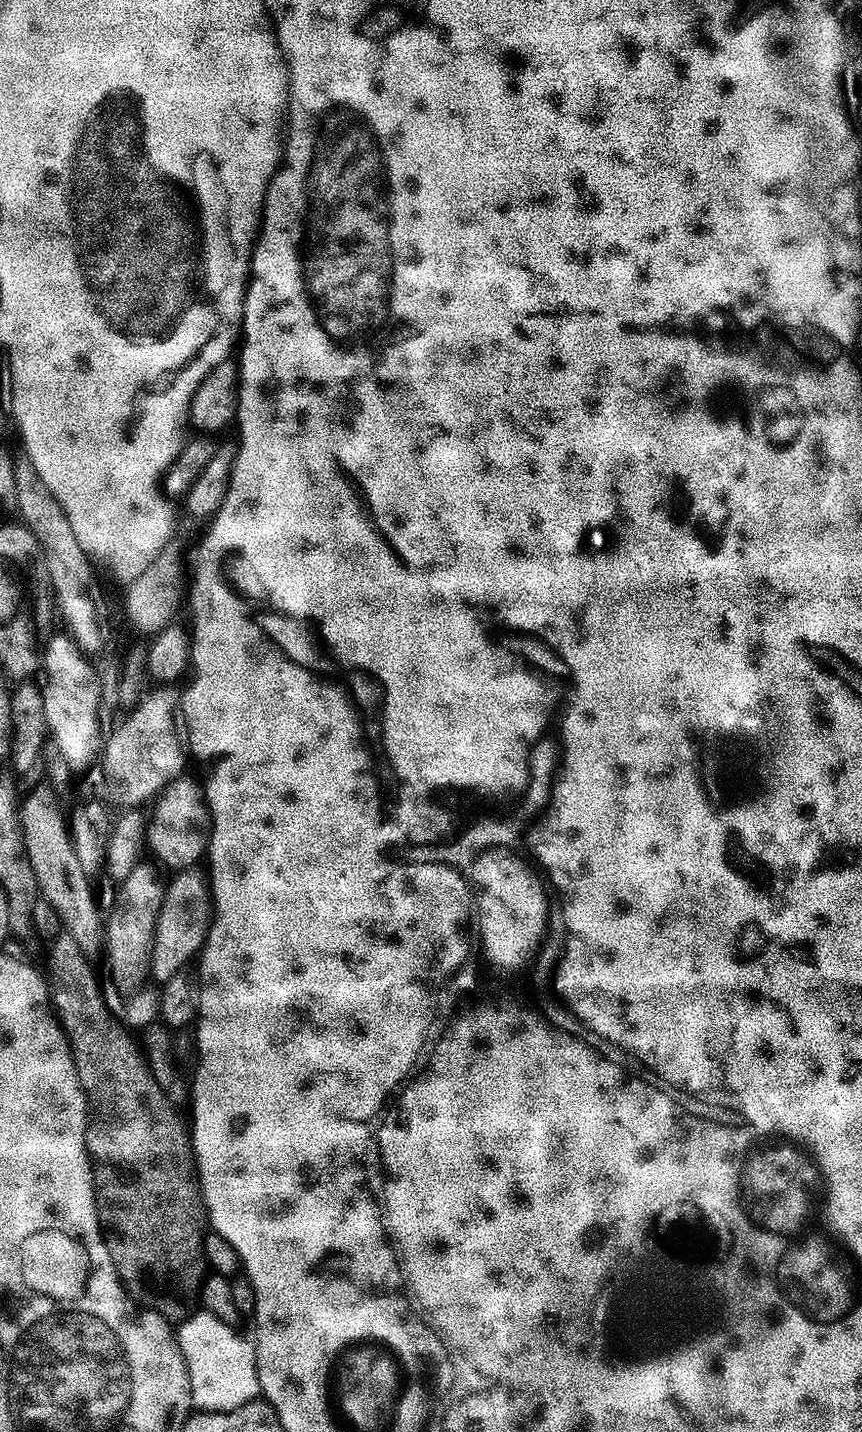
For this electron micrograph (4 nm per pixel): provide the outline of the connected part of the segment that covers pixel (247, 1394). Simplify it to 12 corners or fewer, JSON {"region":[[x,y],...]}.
{"region":[[207,1310],[178,1328],[193,1405],[261,1395],[258,1352]]}

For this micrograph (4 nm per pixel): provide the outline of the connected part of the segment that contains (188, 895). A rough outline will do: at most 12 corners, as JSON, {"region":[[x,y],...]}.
{"region":[[203,871],[167,881],[151,979],[181,975],[212,923]]}

